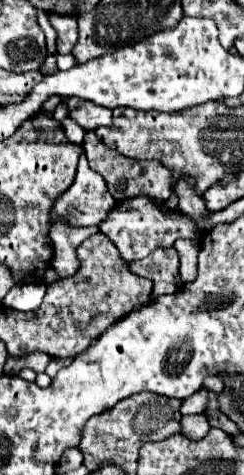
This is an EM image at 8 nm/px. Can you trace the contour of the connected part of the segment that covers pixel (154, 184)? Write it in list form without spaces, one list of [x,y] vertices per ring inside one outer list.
[[[93,131],[85,133],[83,147],[85,147],[89,167],[103,175],[103,179],[107,183],[107,189],[113,195],[113,199],[123,201],[123,199],[147,195],[153,201],[167,201],[171,197],[173,191],[169,189],[169,169],[165,169],[163,165],[157,165],[157,161],[133,161],[133,159],[127,159],[121,153],[117,153],[117,151],[109,149],[107,145],[103,145]]]

